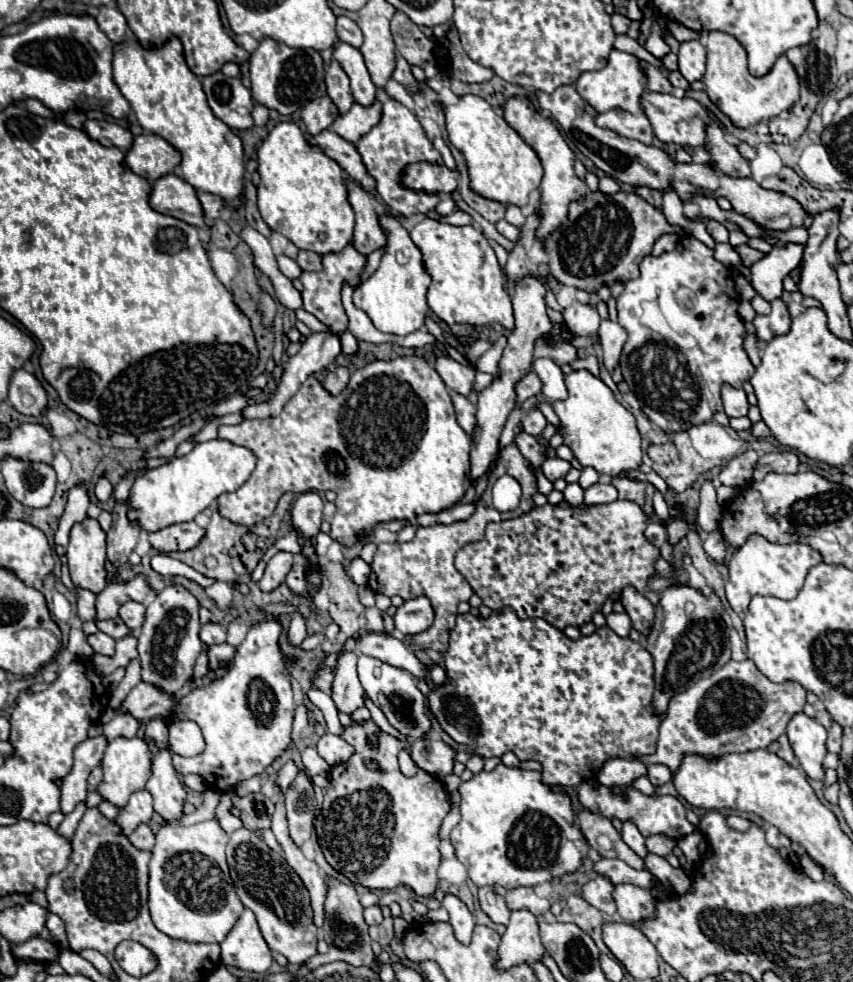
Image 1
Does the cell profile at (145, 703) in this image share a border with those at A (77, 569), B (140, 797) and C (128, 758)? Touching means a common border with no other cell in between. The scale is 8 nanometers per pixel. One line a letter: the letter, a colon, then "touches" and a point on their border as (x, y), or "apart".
A: apart
B: apart
C: apart

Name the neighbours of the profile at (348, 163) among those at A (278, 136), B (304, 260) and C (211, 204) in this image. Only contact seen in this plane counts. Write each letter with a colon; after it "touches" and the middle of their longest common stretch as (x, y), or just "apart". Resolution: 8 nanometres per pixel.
A: touches (325, 154)
B: apart
C: apart

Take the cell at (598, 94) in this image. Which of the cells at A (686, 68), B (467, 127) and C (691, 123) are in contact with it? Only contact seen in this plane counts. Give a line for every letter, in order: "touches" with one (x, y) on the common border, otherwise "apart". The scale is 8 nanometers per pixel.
A: apart
B: apart
C: touches (640, 102)

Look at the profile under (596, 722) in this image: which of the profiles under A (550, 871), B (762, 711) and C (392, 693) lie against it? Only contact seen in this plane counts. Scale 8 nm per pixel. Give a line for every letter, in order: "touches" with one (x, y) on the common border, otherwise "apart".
A: touches (543, 780)
B: touches (656, 742)
C: touches (427, 703)

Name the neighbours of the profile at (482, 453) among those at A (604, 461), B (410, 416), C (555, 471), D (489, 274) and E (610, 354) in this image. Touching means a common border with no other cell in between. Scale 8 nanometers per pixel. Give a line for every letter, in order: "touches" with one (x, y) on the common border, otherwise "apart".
A: apart
B: touches (470, 460)
C: apart
D: touches (512, 313)
E: apart

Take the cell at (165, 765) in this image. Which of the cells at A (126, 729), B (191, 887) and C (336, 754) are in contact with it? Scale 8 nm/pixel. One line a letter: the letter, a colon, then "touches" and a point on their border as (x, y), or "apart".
A: apart
B: touches (169, 822)
C: apart

